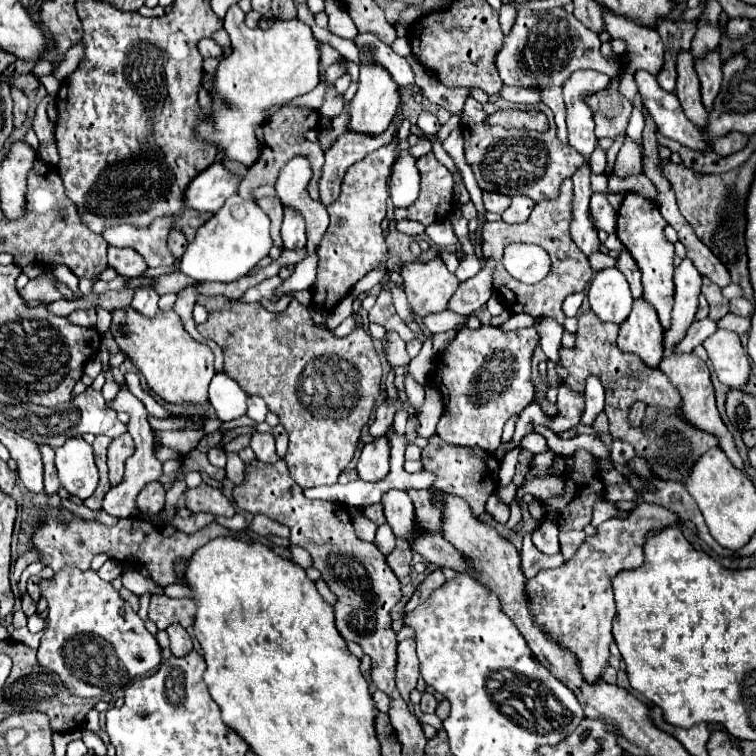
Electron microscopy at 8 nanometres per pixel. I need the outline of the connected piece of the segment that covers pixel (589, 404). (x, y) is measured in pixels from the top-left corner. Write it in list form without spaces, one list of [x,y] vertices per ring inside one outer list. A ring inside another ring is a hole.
[[[588,377],[584,397],[586,397],[586,407],[582,411],[580,425],[588,427],[588,425],[594,423],[594,419],[598,417],[598,413],[604,407],[604,389],[602,389],[602,383],[600,383],[598,377]]]

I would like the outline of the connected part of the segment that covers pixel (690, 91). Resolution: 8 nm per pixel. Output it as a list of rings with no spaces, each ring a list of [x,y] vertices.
[[[680,51],[678,59],[676,59],[676,97],[682,103],[682,109],[686,113],[686,117],[696,123],[696,125],[706,125],[708,119],[708,111],[704,109],[702,101],[700,101],[700,81],[698,75],[694,71],[694,61],[692,61],[692,53],[690,51]]]

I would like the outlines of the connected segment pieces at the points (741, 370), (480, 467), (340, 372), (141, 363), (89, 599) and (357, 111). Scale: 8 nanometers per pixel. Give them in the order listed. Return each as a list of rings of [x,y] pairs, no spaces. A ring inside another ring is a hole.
[[[718,329],[702,345],[708,353],[708,359],[716,371],[718,379],[724,385],[740,389],[748,381],[750,363],[748,363],[744,349],[742,349],[740,337],[736,333],[726,331],[726,329]]]
[[[434,435],[430,443],[422,449],[422,461],[424,469],[436,473],[436,481],[432,485],[434,489],[464,497],[466,503],[472,507],[474,515],[480,515],[484,511],[486,499],[496,489],[498,479],[498,461],[494,457],[490,457],[480,447],[452,447],[450,443],[444,443],[438,435]]]
[[[196,295],[196,303],[210,311],[208,321],[199,324],[198,331],[224,349],[224,373],[238,381],[246,393],[260,395],[288,431],[290,443],[284,461],[290,469],[290,477],[302,489],[334,485],[338,475],[350,465],[360,433],[380,395],[382,367],[370,333],[356,329],[346,337],[336,337],[328,327],[316,325],[308,309],[302,309],[298,301],[292,301],[282,313],[270,313],[258,303],[240,303],[224,295]]]
[[[124,307],[110,315],[110,333],[114,341],[140,369],[154,393],[172,403],[206,403],[208,383],[214,377],[214,355],[206,343],[198,343],[188,335],[174,311],[158,311],[154,317],[144,317],[134,307]]]
[[[62,567],[52,579],[42,579],[38,587],[48,603],[48,627],[40,639],[38,663],[54,671],[72,695],[84,699],[100,699],[106,693],[114,695],[132,679],[148,675],[160,665],[162,649],[156,637],[96,571]]]
[[[360,65],[360,83],[358,91],[348,107],[348,131],[356,131],[362,135],[380,135],[384,133],[398,109],[398,85],[392,83],[392,77],[380,65]]]

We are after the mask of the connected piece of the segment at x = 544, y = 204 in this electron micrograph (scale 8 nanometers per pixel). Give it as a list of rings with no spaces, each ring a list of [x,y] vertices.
[[[564,179],[564,185],[560,185],[560,195],[556,199],[548,199],[548,201],[544,199],[544,201],[536,203],[528,221],[518,223],[518,225],[504,223],[504,221],[496,221],[496,223],[486,221],[484,223],[484,227],[482,227],[482,253],[484,253],[484,257],[494,257],[500,261],[502,251],[508,243],[534,243],[534,245],[540,245],[552,259],[550,273],[536,285],[526,285],[526,283],[512,279],[502,265],[498,265],[494,269],[494,289],[498,295],[502,295],[506,307],[512,313],[528,313],[534,319],[552,317],[552,319],[556,319],[556,323],[562,325],[566,319],[566,315],[562,311],[564,297],[570,293],[576,293],[576,291],[584,291],[586,283],[592,279],[594,273],[588,265],[588,259],[576,247],[576,243],[572,243],[572,239],[570,239],[570,231],[568,231],[570,211],[572,211],[572,179]]]

